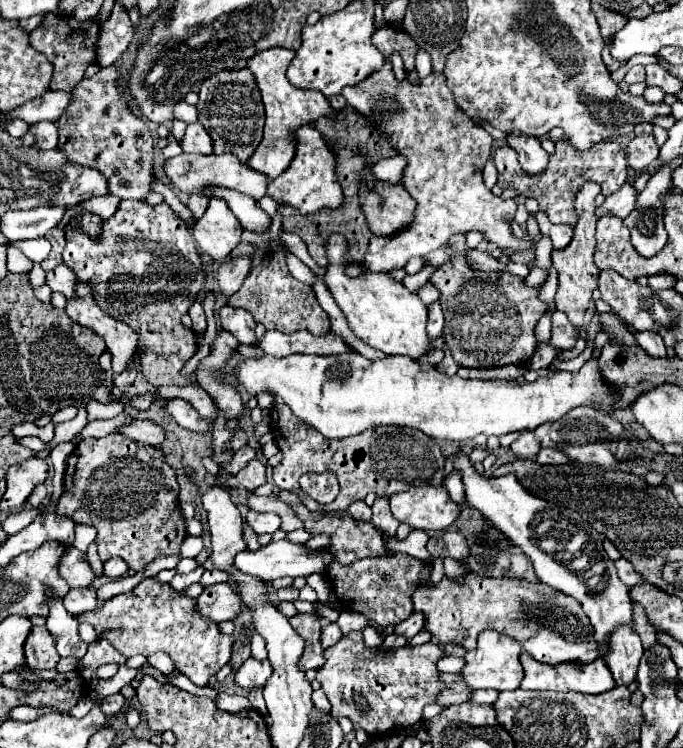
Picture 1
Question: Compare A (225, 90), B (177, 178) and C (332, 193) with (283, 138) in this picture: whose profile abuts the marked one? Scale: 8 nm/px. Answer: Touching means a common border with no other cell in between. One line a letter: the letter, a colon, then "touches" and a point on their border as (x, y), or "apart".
A: touches (263, 110)
B: touches (257, 172)
C: touches (294, 151)

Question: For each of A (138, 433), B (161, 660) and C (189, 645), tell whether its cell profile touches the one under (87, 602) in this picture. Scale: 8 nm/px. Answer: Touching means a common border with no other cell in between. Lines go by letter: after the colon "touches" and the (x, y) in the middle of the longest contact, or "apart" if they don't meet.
A: apart
B: apart
C: touches (86, 611)

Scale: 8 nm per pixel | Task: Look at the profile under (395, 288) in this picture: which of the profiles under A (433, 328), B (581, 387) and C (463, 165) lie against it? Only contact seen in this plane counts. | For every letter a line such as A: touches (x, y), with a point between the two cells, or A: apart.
A: touches (425, 326)
B: touches (401, 355)
C: touches (374, 271)

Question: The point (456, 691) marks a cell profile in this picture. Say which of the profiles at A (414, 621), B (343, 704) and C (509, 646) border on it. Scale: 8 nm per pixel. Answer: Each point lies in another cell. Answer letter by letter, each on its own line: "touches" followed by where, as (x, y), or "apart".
A: apart
B: touches (441, 687)
C: touches (464, 682)

